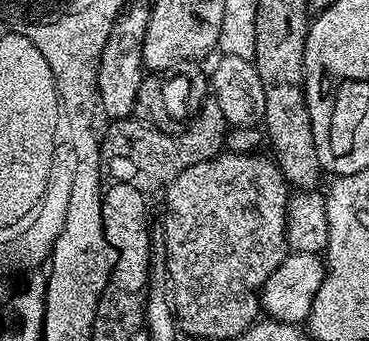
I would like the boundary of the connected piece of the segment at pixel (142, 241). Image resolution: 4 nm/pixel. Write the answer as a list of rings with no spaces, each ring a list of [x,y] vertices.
[[[113,182],[101,196],[104,238],[114,254],[111,284],[126,293],[141,293],[150,281],[154,246],[150,241],[150,223],[146,207],[147,196],[132,184]]]

